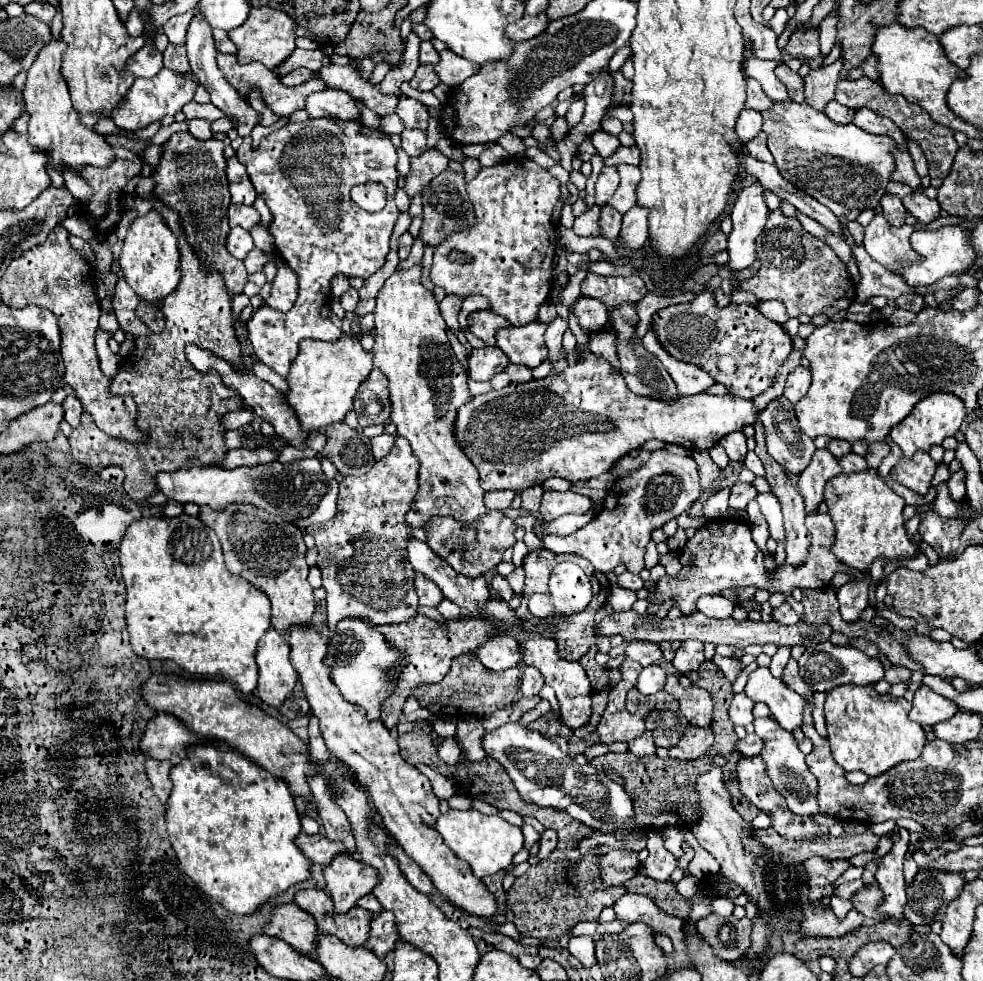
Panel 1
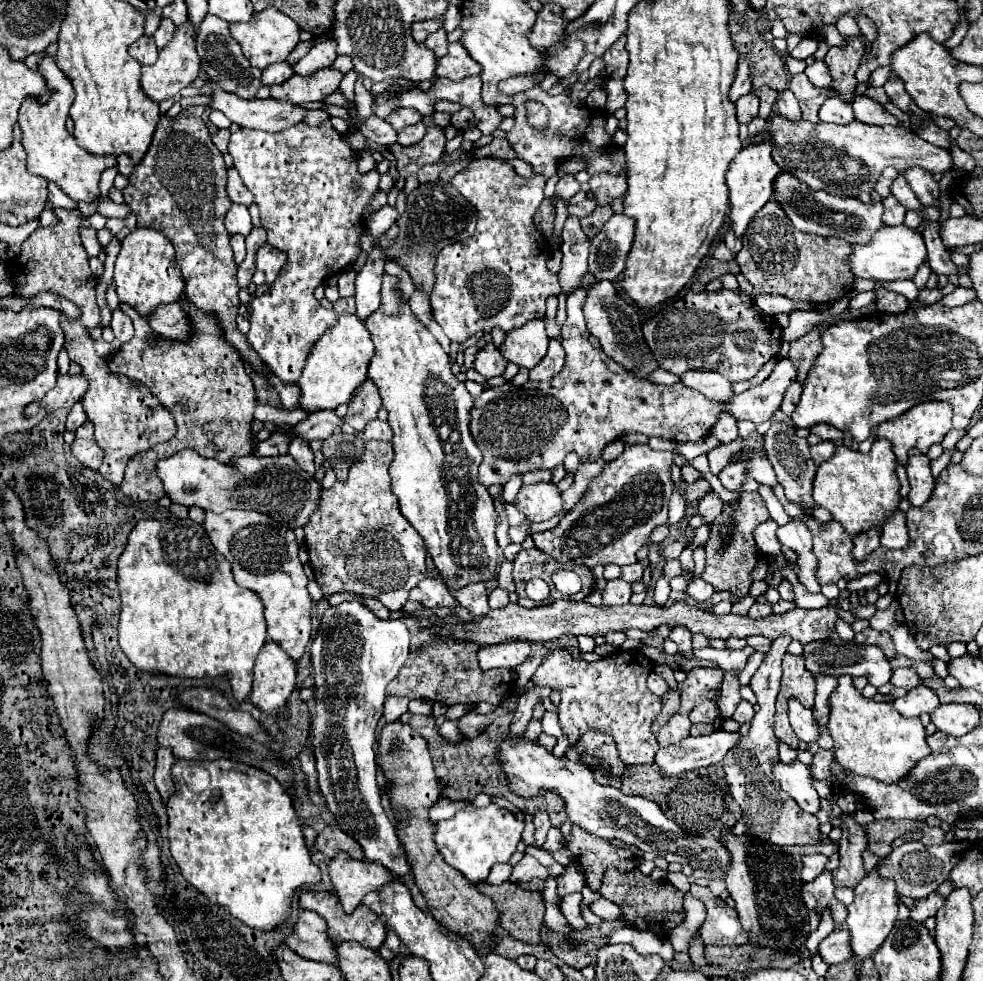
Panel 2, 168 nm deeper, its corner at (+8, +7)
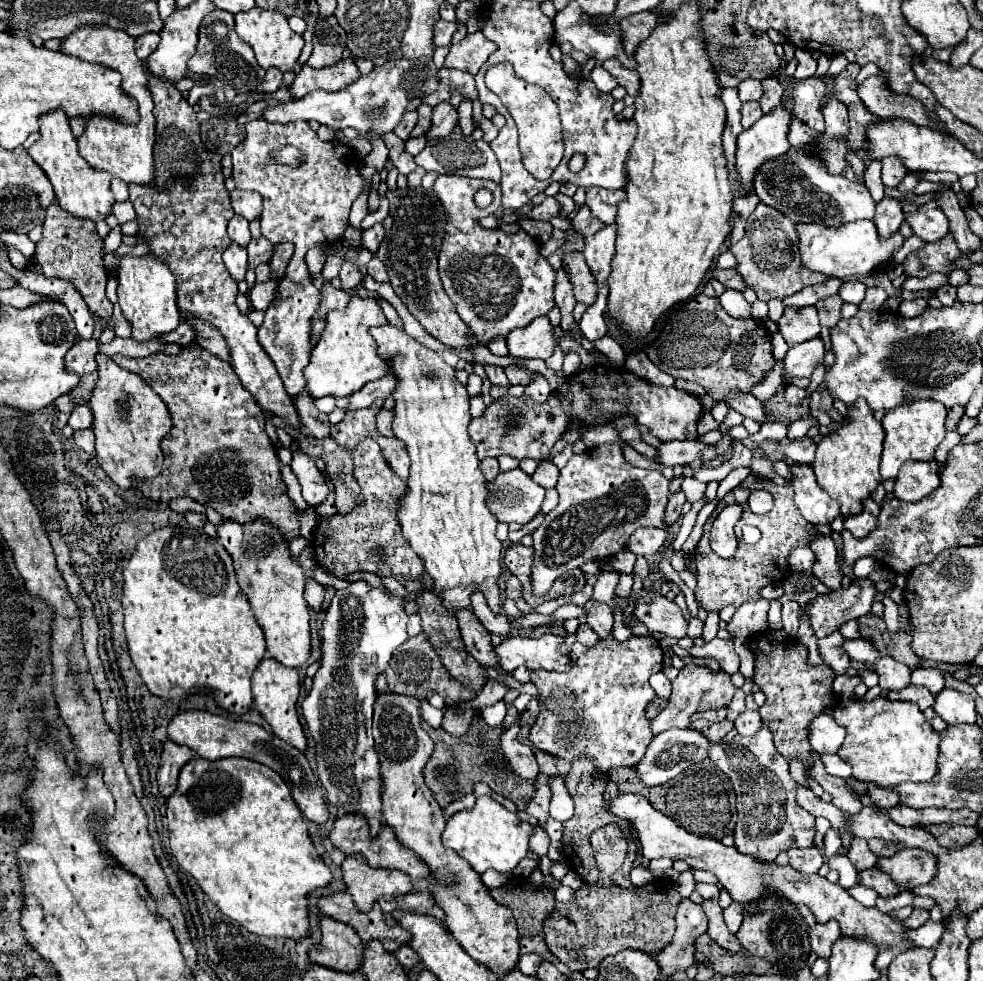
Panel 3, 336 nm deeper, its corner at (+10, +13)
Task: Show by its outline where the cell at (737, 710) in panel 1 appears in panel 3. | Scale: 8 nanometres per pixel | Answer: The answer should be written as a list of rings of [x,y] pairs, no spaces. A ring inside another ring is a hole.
[[[746,709],[744,713],[738,715],[736,719],[736,731],[744,737],[752,737],[754,733],[758,733],[758,727],[762,727],[762,719],[758,715],[758,711],[750,711]]]

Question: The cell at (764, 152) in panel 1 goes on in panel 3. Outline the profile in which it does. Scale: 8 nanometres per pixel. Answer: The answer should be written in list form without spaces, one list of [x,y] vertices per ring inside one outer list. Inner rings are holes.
[[[758,101],[744,103],[742,109],[740,109],[740,113],[742,113],[742,127],[744,129],[748,129],[750,125],[754,125],[754,121],[758,121],[762,117],[762,109],[760,109]]]

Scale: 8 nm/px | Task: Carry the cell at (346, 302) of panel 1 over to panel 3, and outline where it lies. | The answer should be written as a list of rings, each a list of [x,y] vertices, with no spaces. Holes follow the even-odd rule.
[[[344,261],[338,277],[340,277],[340,281],[342,281],[342,289],[344,289],[344,291],[354,289],[356,285],[362,283],[362,273],[358,271],[356,265],[352,265],[352,263],[348,263],[348,261]]]

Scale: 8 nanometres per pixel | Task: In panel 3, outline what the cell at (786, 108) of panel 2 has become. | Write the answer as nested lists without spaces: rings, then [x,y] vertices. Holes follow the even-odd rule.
[[[796,117],[792,119],[790,125],[790,133],[788,133],[788,141],[792,147],[808,147],[812,145],[812,139],[818,139],[820,135],[814,133],[808,125],[804,125],[802,121],[798,121]]]

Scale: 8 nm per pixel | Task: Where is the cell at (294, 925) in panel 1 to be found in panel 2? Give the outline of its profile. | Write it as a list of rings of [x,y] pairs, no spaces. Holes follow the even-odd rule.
[[[306,909],[300,911],[294,925],[294,933],[286,937],[284,943],[306,959],[322,961],[322,963],[336,963],[334,943],[328,939],[324,919],[318,913],[312,913]]]

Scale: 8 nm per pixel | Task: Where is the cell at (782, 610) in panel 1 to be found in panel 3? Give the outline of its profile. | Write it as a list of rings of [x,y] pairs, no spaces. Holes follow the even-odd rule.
[[[766,599],[756,603],[744,603],[736,609],[732,617],[732,637],[748,639],[752,633],[763,633],[768,629],[768,610],[770,604]]]

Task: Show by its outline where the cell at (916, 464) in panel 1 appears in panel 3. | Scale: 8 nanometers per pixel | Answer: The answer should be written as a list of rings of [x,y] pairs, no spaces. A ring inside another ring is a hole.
[[[908,463],[900,469],[894,497],[900,501],[920,501],[940,485],[938,463]]]

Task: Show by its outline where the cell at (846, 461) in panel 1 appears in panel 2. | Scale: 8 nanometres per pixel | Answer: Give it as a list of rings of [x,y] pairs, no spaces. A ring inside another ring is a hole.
[[[822,441],[822,443],[814,445],[814,447],[810,449],[814,463],[820,465],[822,461],[828,461],[828,459],[834,455],[834,449],[836,449],[836,445],[834,445],[832,441]]]

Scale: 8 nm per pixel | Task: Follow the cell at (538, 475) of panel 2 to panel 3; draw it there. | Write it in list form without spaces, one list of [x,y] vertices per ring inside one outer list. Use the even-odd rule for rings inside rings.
[[[544,461],[540,463],[540,467],[536,469],[536,473],[532,475],[532,479],[542,485],[544,489],[554,489],[556,483],[558,483],[558,467],[552,463],[552,461]]]

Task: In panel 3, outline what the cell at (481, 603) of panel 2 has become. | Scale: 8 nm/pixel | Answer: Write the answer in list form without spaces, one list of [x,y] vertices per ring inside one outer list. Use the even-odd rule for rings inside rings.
[[[474,593],[474,595],[472,595],[472,607],[474,607],[474,613],[476,613],[476,617],[480,619],[480,623],[482,623],[492,635],[500,635],[500,637],[508,637],[508,635],[510,635],[510,631],[512,631],[510,619],[508,619],[504,613],[494,615],[494,613],[488,609],[482,593]]]

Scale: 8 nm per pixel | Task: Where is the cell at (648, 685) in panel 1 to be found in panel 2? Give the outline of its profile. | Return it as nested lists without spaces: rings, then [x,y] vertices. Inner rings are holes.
[[[654,671],[648,675],[648,689],[656,695],[664,695],[668,691],[668,685],[666,681],[660,677],[660,675],[654,675]]]

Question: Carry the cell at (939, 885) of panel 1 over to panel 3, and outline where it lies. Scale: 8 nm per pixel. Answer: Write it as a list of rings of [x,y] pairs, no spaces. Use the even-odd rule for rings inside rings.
[[[916,909],[916,911],[912,911],[912,915],[908,917],[908,919],[904,919],[902,921],[902,925],[906,927],[906,929],[918,929],[922,923],[926,923],[928,921],[928,911],[922,911],[922,909]]]

